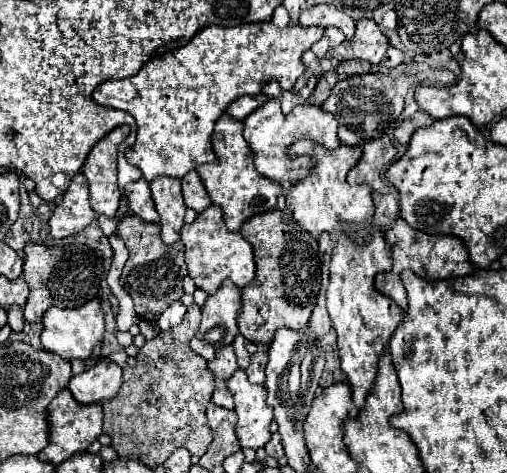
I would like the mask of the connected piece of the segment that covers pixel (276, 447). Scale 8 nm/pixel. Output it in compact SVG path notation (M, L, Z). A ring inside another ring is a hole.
M272 433L272 437L270 437L270 441L264 445L264 449L266 449L266 453L270 455L270 457L282 457L284 455L284 447L282 447L282 441L280 441L280 433Z

